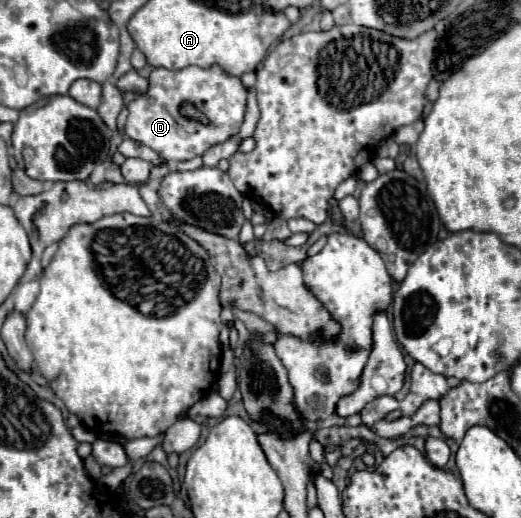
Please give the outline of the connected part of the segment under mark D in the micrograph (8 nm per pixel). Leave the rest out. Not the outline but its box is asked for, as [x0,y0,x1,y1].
[126,66,248,162]

